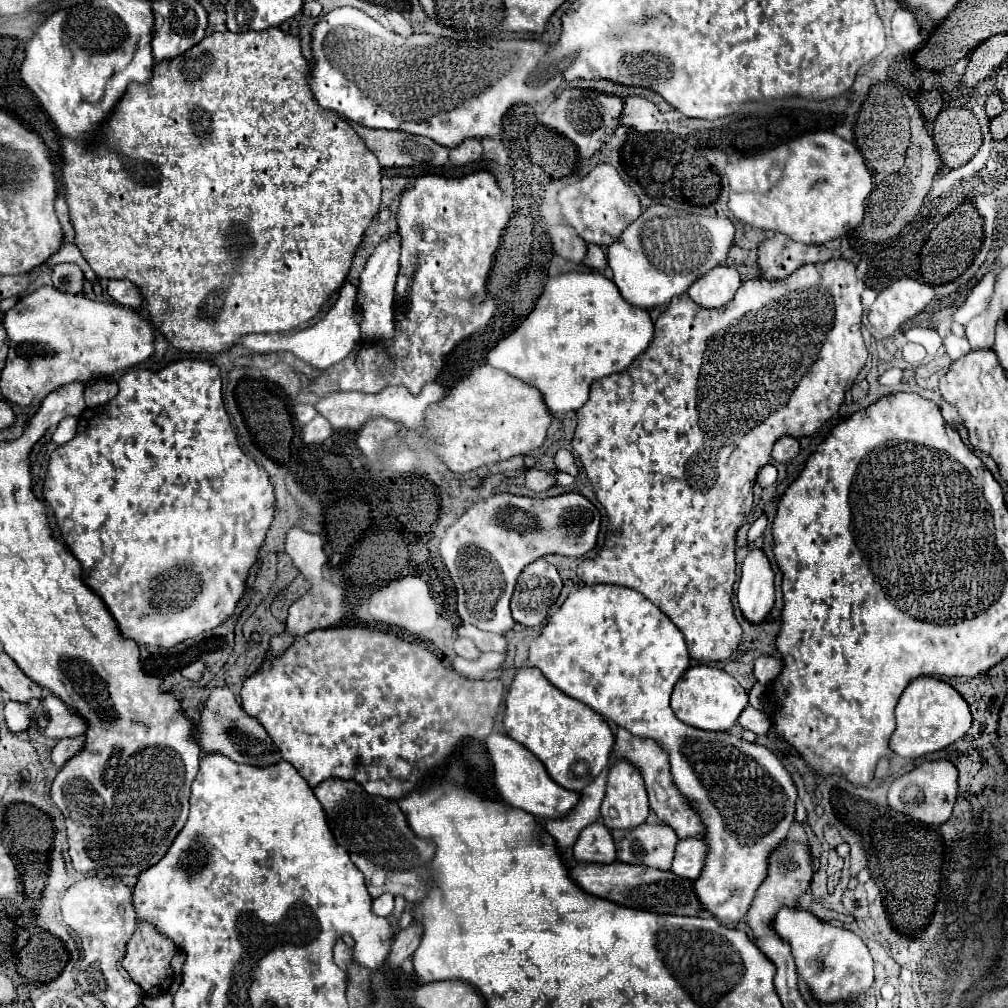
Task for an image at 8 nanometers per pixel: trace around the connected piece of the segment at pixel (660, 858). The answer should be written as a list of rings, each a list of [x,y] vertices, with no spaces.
[[[643,823],[635,829],[615,829],[611,835],[617,845],[617,861],[663,871],[671,869],[679,837],[667,825]]]

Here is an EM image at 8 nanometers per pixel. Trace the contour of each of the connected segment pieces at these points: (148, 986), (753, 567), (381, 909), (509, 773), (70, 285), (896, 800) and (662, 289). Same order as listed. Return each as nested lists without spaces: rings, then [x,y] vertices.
[[[139,921],[135,927],[133,937],[127,943],[127,953],[123,957],[123,967],[129,973],[129,977],[143,989],[145,995],[161,995],[167,993],[173,983],[173,971],[171,971],[171,959],[177,953],[175,943],[157,931],[155,925]]]
[[[761,549],[749,551],[743,563],[741,581],[737,587],[737,599],[743,617],[751,625],[765,623],[767,615],[775,605],[775,587],[773,587],[773,571]]]
[[[386,893],[381,895],[381,897],[375,897],[373,899],[373,913],[375,915],[391,915],[393,911],[393,895]]]
[[[491,731],[491,735],[485,739],[487,753],[493,761],[495,769],[495,787],[503,799],[505,805],[513,809],[523,809],[525,813],[531,813],[537,819],[557,819],[563,817],[565,811],[569,811],[579,801],[579,793],[569,793],[567,789],[561,789],[545,771],[541,761],[529,753],[521,743],[513,741],[509,735],[501,731]]]
[[[59,263],[51,267],[51,281],[59,291],[81,293],[83,289],[83,271],[75,263]]]
[[[945,759],[925,761],[925,763],[917,765],[913,771],[895,779],[889,787],[889,805],[927,825],[945,823],[951,817],[955,797],[957,797],[957,769]]]
[[[653,205],[613,241],[607,249],[607,261],[621,295],[635,307],[651,309],[667,305],[675,295],[685,293],[695,279],[727,259],[733,235],[735,229],[725,217],[701,217],[665,205]]]

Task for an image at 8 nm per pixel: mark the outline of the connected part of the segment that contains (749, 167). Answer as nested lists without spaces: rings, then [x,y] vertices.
[[[831,131],[805,133],[765,153],[743,157],[739,159],[739,163],[729,163],[727,177],[731,183],[729,209],[739,221],[745,221],[747,225],[759,229],[781,231],[789,235],[793,241],[809,245],[823,245],[831,239],[843,237],[845,233],[853,231],[863,221],[865,199],[873,185],[871,173],[865,167],[865,161],[857,147]]]

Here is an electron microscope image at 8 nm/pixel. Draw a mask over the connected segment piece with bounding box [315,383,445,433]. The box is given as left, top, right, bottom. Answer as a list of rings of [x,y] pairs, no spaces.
[[[429,383],[421,389],[421,393],[417,397],[413,397],[405,387],[389,387],[389,389],[383,389],[381,393],[377,395],[363,395],[363,393],[331,393],[331,395],[325,395],[321,397],[317,403],[315,403],[315,409],[319,415],[323,415],[333,429],[359,429],[369,417],[377,417],[377,415],[383,415],[391,421],[401,421],[409,431],[415,431],[421,429],[421,421],[423,421],[423,415],[425,415],[425,409],[431,405],[431,401],[439,401],[441,397],[445,395],[445,387],[439,385],[439,383]]]

